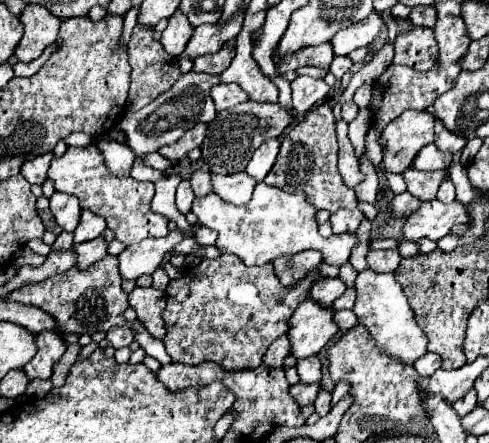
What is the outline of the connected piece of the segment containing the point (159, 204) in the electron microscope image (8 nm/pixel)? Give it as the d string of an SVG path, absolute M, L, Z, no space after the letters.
M165 175L165 177L161 177L159 181L155 181L155 197L153 197L151 209L155 209L157 213L169 217L171 221L175 221L177 229L179 229L185 237L191 237L191 235L193 235L191 225L187 223L185 215L179 213L179 209L175 207L175 189L177 189L179 181L181 181L179 175Z

